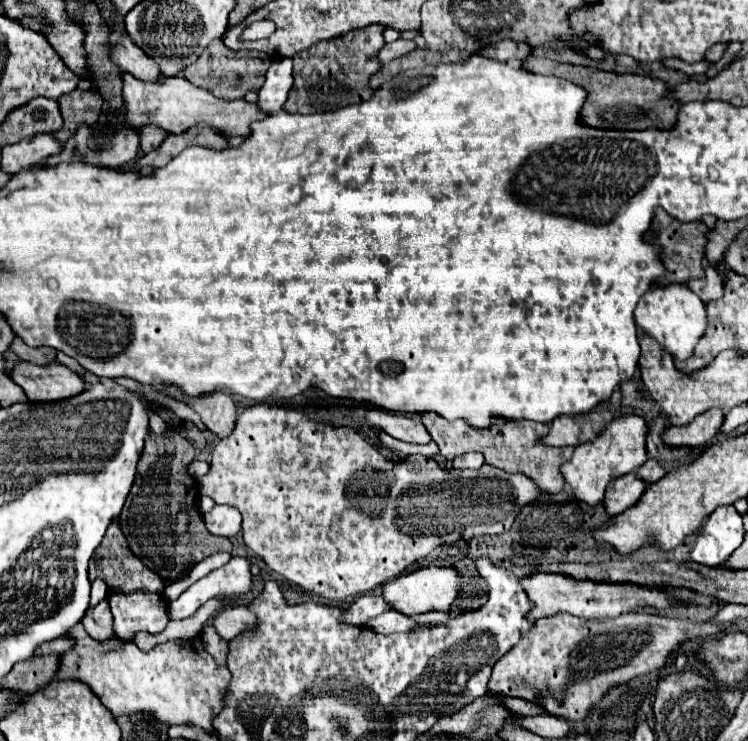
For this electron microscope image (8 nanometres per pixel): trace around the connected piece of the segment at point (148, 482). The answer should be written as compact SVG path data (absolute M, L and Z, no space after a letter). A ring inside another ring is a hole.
M170 426L170 436L154 436L146 438L144 454L138 462L138 472L134 486L126 498L122 514L118 518L118 526L122 528L130 550L142 562L148 562L150 570L154 570L164 580L176 580L180 574L188 570L190 564L196 564L204 556L210 556L218 550L232 552L232 544L228 538L212 536L202 516L196 508L198 502L198 482L188 474L188 464L194 460L194 446L180 436L176 426ZM188 506L188 530L178 536L176 534L176 514Z

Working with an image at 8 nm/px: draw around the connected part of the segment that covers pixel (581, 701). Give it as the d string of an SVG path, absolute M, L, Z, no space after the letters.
M558 612L538 620L522 636L522 642L494 664L488 694L522 698L542 706L552 716L584 720L608 688L662 668L668 656L684 642L712 638L730 626L732 622L680 620L646 612L626 612L606 620L584 620Z

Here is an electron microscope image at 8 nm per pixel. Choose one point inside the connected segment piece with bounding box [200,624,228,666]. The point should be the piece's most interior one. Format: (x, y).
(218, 647)

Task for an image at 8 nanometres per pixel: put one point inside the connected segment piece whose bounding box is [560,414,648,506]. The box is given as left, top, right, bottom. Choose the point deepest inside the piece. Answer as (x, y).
(620, 448)

